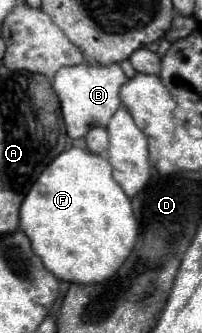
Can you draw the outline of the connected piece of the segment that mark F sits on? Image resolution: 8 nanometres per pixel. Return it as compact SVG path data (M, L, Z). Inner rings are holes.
M81 148L61 152L41 172L21 204L19 218L19 228L29 236L43 266L71 284L103 284L113 278L129 258L139 234L131 200L113 180L107 158Z

